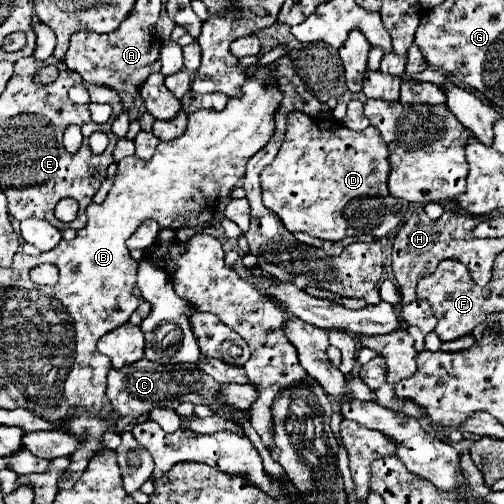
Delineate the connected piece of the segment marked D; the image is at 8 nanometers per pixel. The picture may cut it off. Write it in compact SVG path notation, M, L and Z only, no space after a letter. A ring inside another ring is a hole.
M295 110L287 116L287 132L279 154L261 172L263 204L281 218L289 232L307 232L325 240L341 240L345 236L361 234L383 238L397 228L407 214L407 202L389 194L387 178L387 144L373 126L365 128L363 132L353 132L337 120L319 120Z

